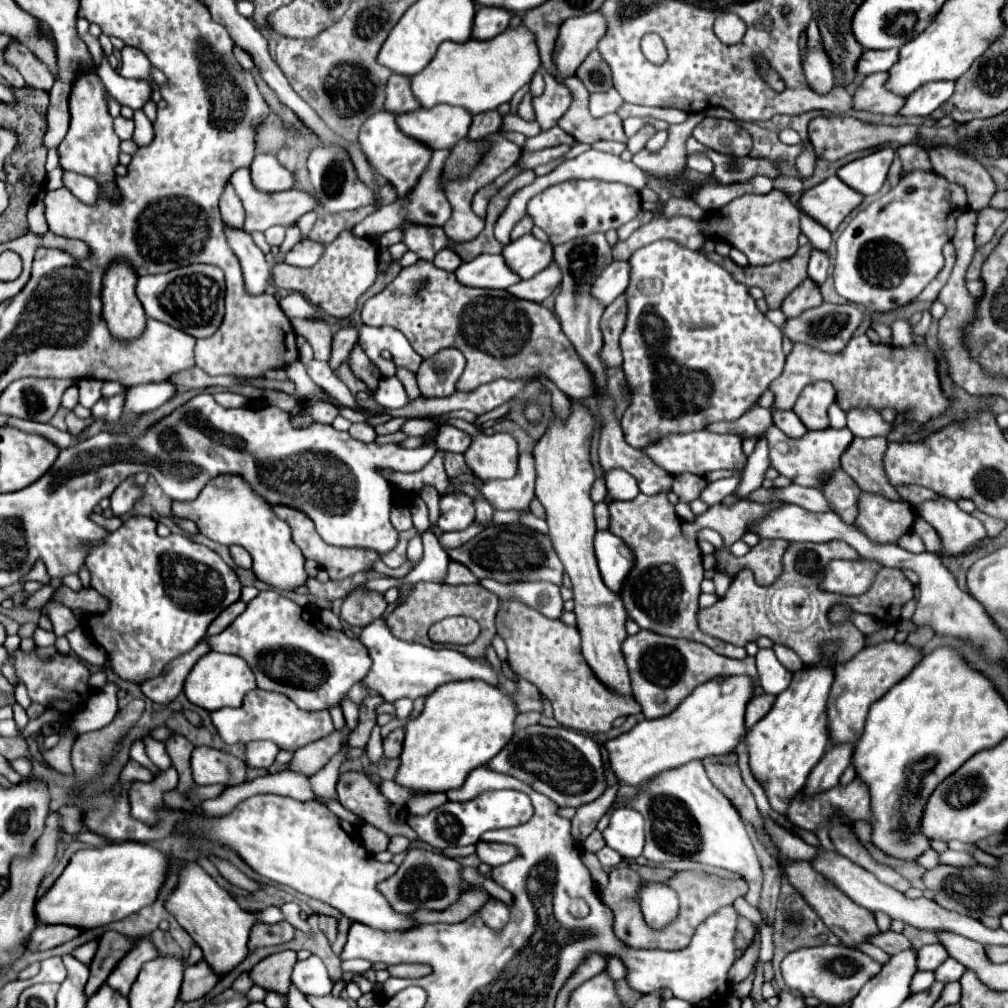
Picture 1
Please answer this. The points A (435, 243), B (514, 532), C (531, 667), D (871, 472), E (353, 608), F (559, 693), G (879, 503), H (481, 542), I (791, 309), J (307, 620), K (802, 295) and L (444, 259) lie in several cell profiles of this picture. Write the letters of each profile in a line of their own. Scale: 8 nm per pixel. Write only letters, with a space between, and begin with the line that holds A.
A
B H
C F
D
E
G
I K
J
L

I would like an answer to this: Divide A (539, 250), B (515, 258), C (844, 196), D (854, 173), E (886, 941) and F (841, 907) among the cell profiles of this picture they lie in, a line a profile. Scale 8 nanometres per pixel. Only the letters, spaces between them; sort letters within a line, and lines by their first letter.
A B
C
D
E
F

